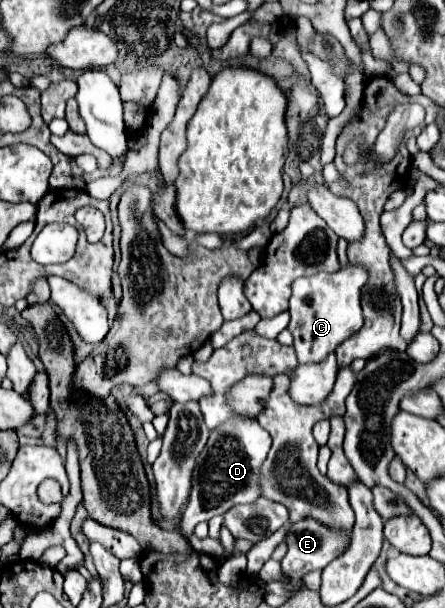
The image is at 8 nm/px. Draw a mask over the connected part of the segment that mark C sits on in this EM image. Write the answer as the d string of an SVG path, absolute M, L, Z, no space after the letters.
M347 263L335 273L315 273L293 281L293 295L289 299L291 323L287 329L293 335L293 347L299 363L323 361L327 353L335 351L339 343L363 327L361 289L367 283L367 277L369 273L363 265Z

